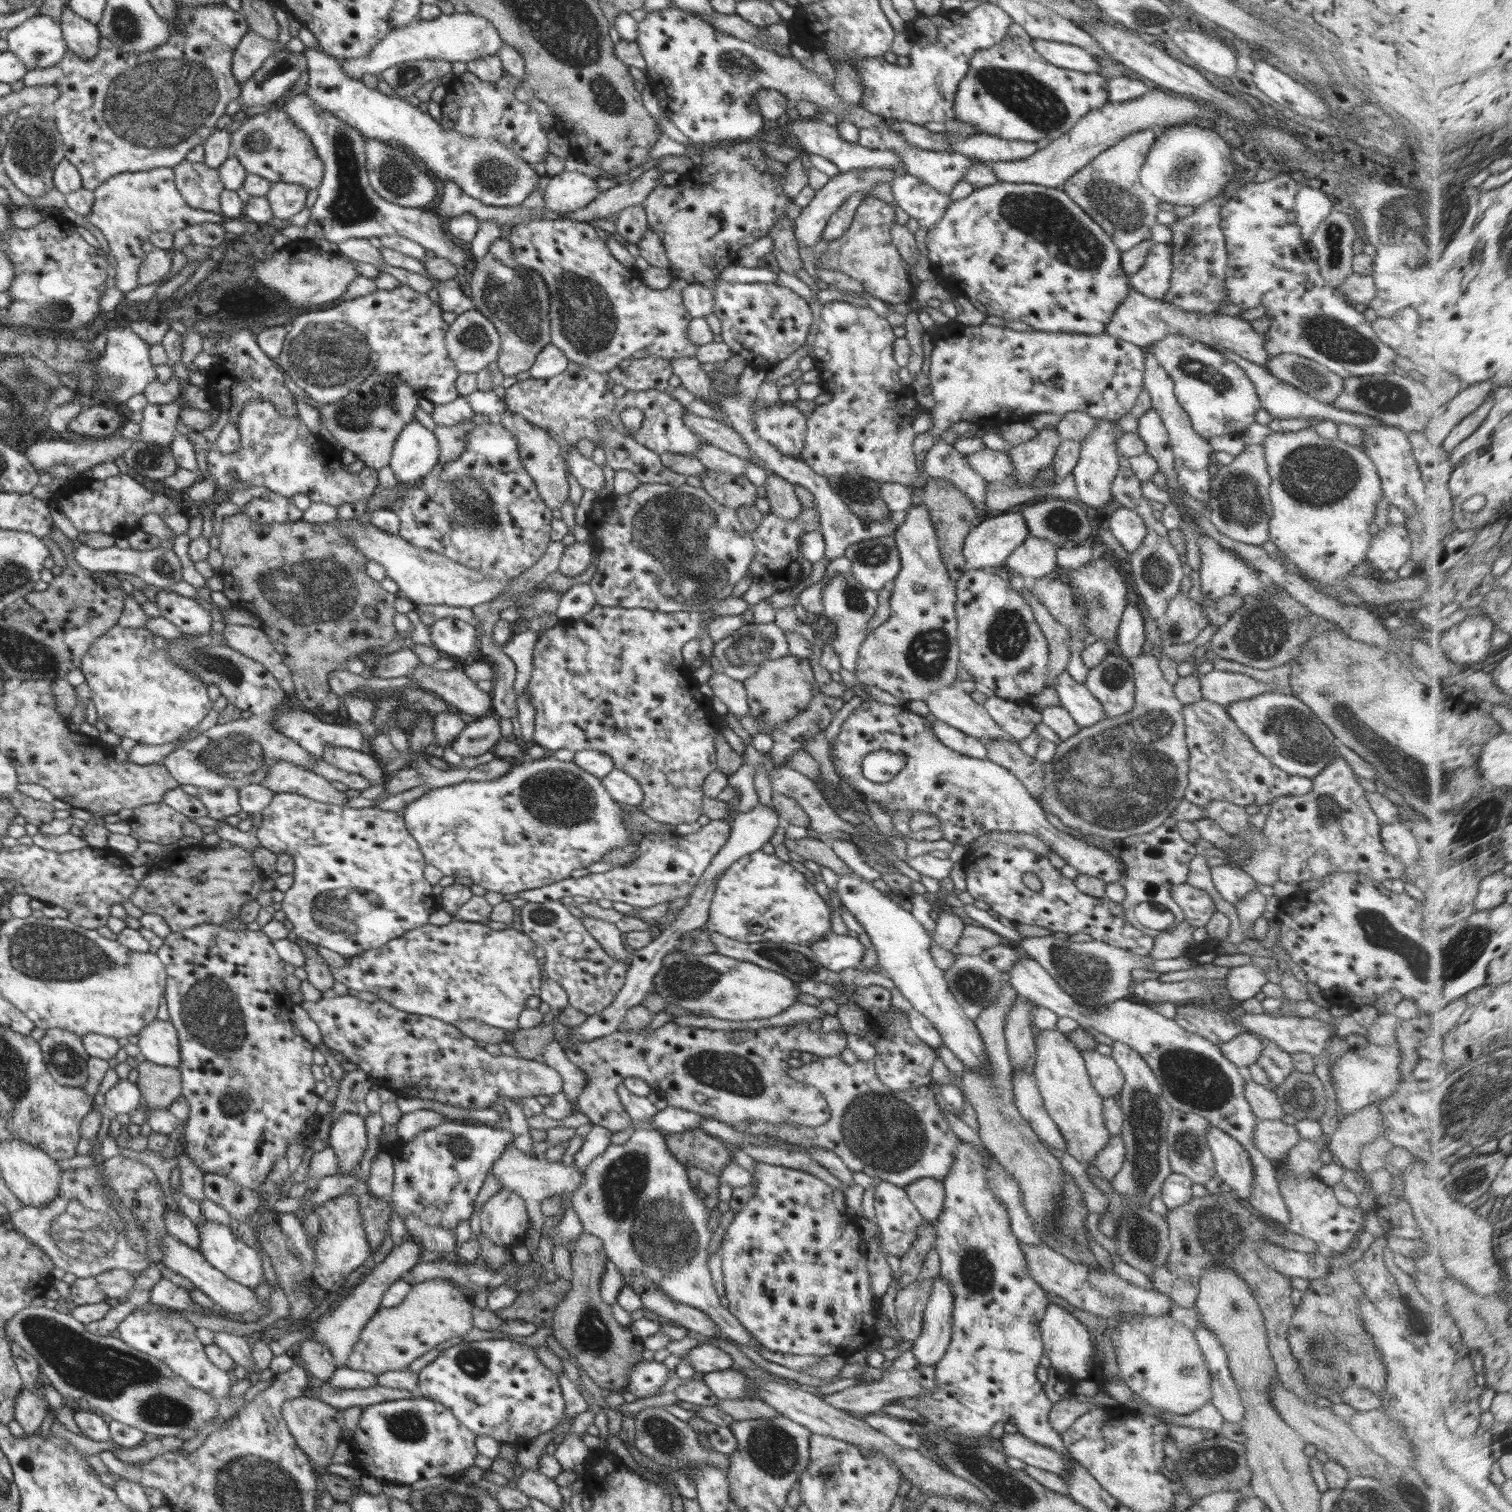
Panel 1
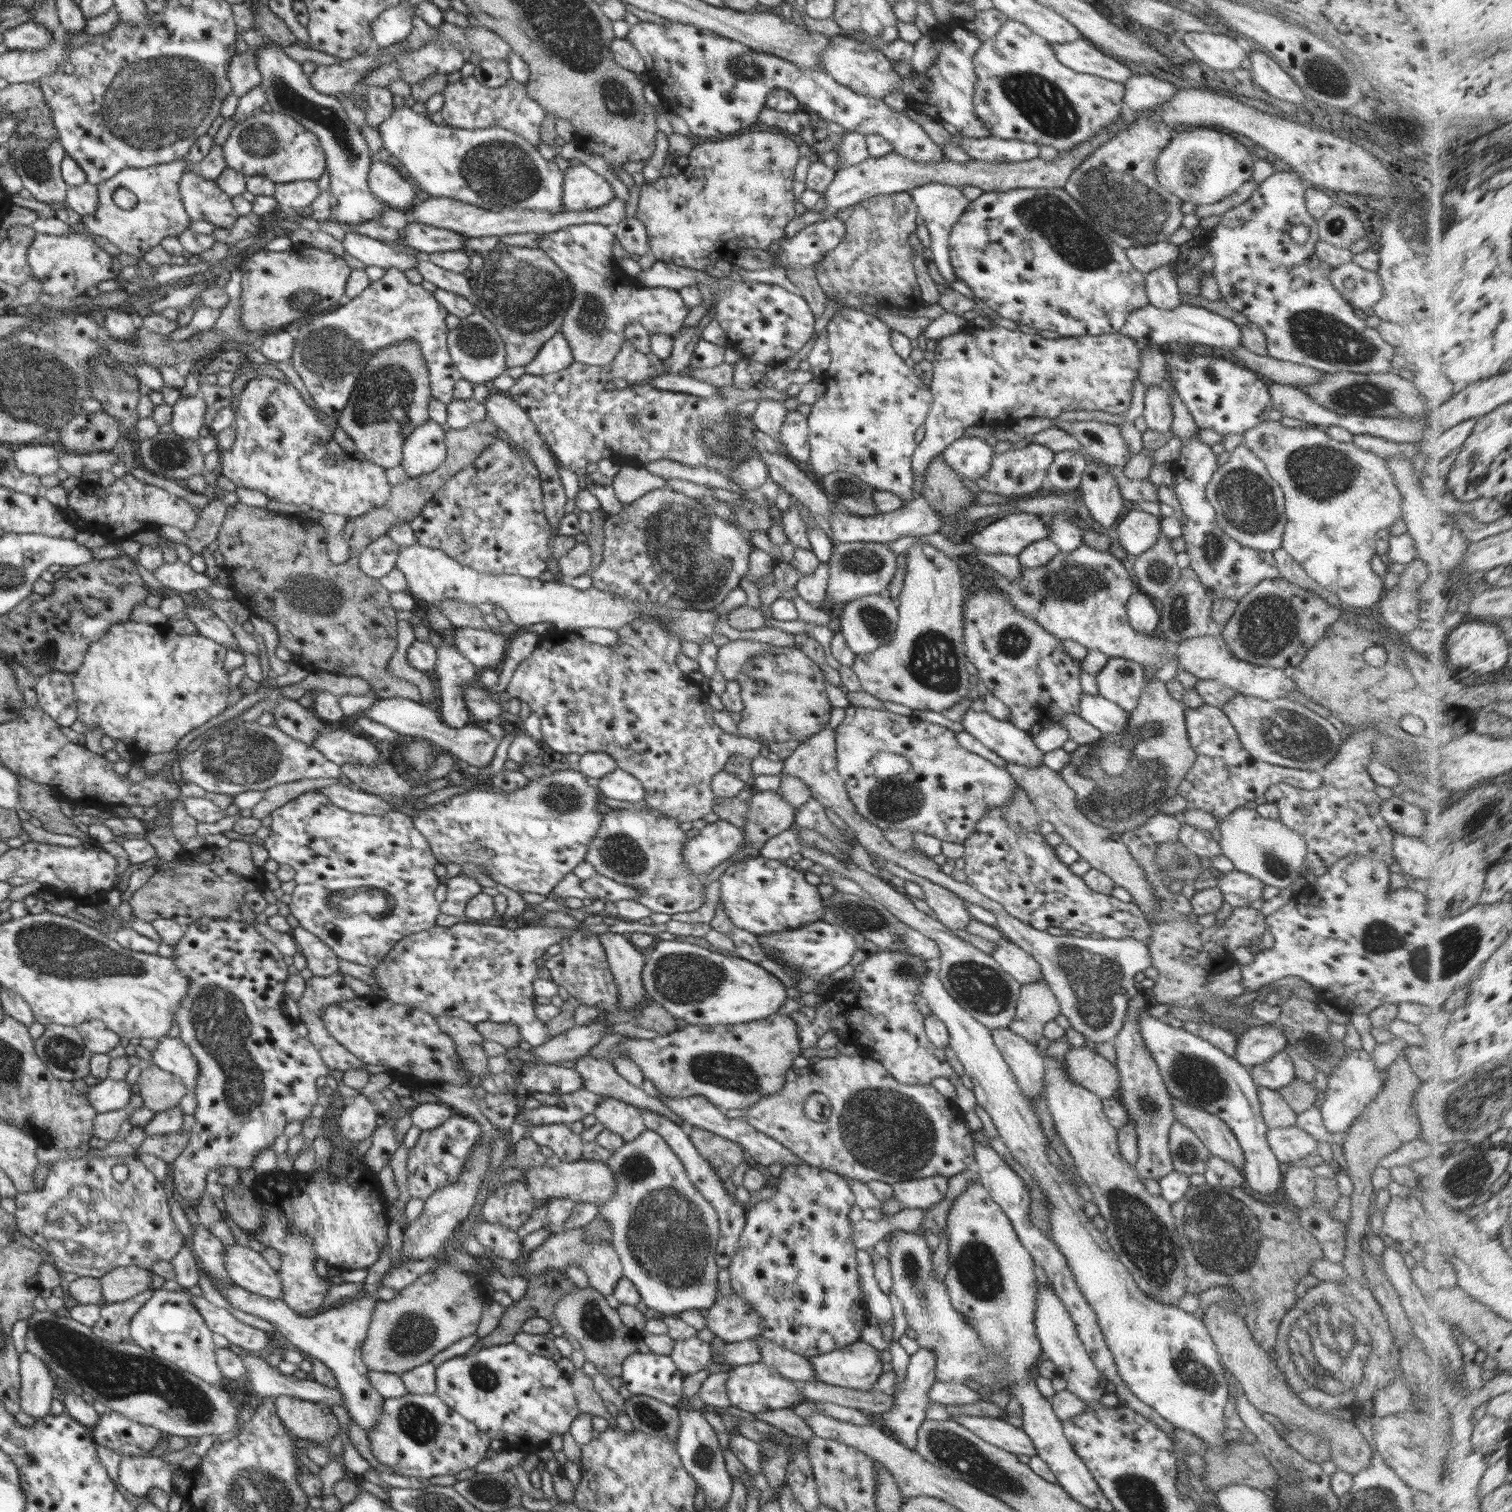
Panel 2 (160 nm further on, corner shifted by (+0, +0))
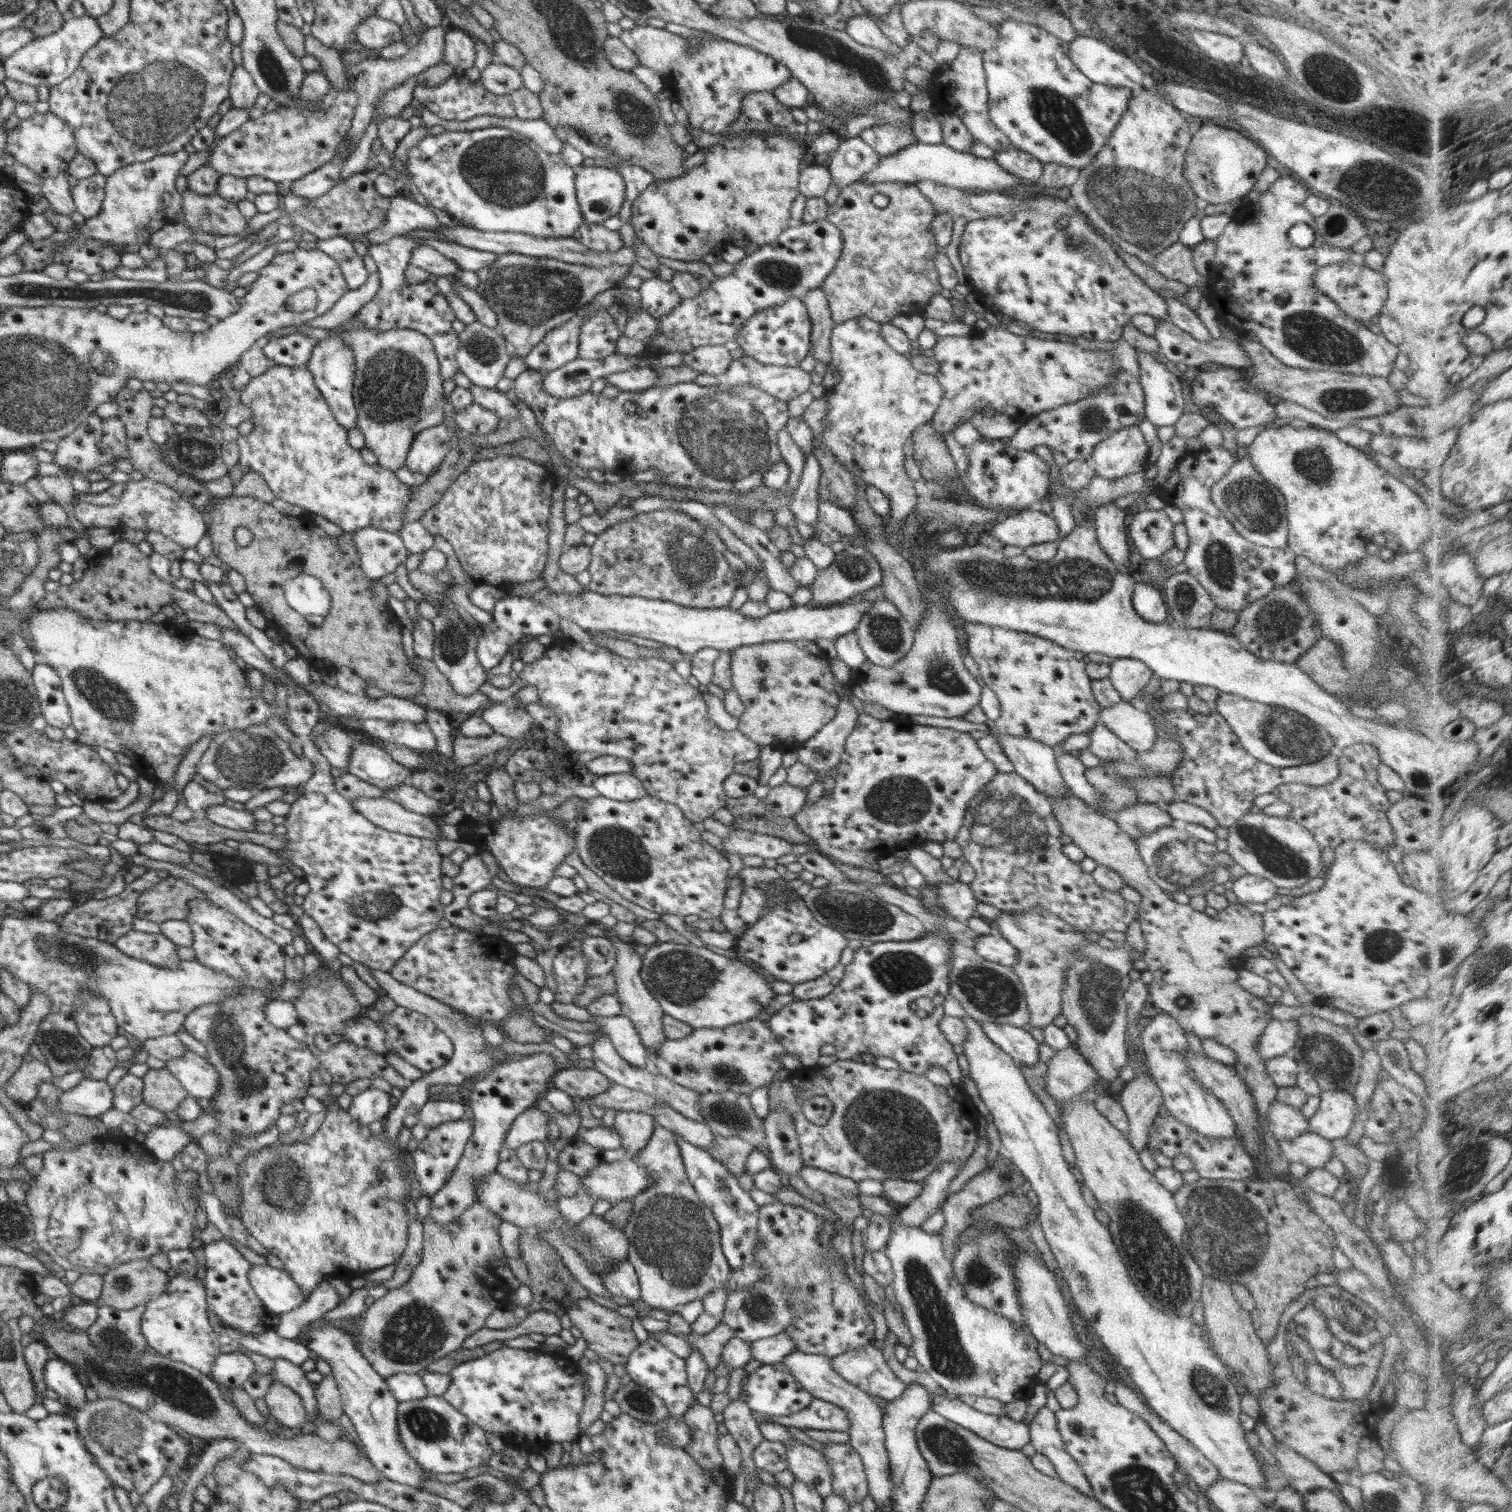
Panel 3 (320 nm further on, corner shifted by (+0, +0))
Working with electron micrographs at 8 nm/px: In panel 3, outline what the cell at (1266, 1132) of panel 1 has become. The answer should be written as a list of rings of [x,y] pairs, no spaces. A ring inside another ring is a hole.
[[[1306,1131],[1292,1140],[1277,1140],[1281,1154],[1291,1162],[1300,1162],[1310,1169],[1325,1168],[1325,1164],[1335,1156],[1335,1148],[1327,1138]]]

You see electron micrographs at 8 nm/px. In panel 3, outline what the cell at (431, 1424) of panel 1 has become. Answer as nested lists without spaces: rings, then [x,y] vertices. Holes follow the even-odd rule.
[[[426,1396],[418,1400],[408,1400],[398,1402],[397,1425],[400,1442],[404,1445],[404,1450],[416,1464],[420,1464],[423,1471],[432,1474],[464,1474],[471,1468],[478,1468],[487,1465],[493,1456],[493,1450],[486,1441],[486,1433],[483,1428],[468,1420],[457,1408],[452,1407],[446,1400],[436,1396]]]

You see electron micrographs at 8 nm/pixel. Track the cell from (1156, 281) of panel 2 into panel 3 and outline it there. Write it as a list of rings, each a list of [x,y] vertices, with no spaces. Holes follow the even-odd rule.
[[[1162,296],[1162,298],[1168,305],[1168,314],[1164,320],[1173,322],[1178,328],[1188,332],[1188,334],[1191,334],[1196,340],[1208,342],[1212,339],[1208,329],[1204,323],[1200,321],[1198,314],[1186,303],[1182,303],[1175,298],[1169,298],[1169,296]]]

